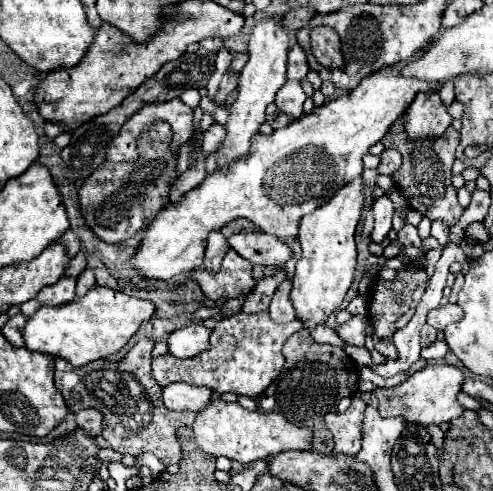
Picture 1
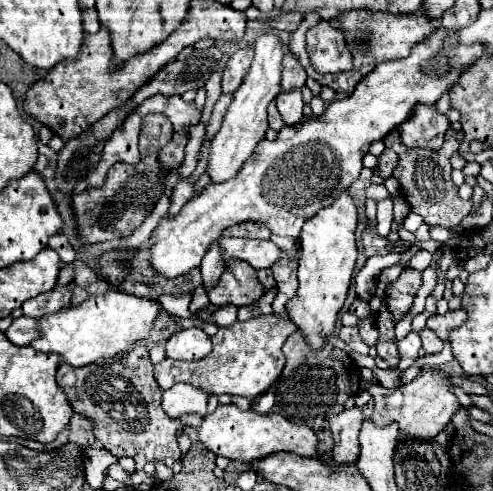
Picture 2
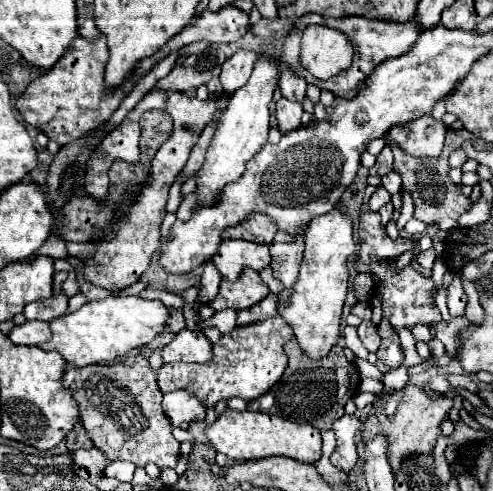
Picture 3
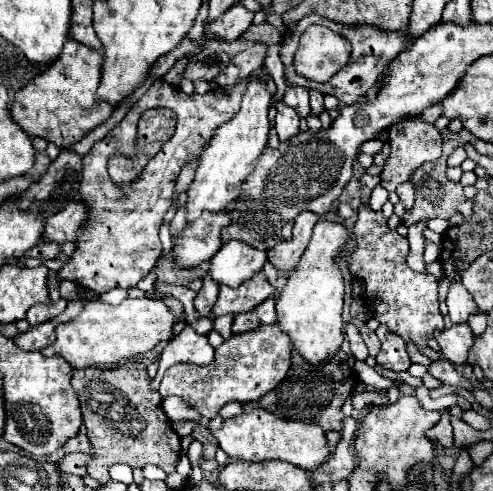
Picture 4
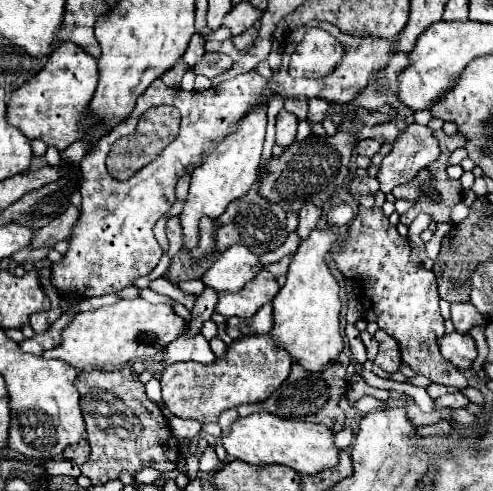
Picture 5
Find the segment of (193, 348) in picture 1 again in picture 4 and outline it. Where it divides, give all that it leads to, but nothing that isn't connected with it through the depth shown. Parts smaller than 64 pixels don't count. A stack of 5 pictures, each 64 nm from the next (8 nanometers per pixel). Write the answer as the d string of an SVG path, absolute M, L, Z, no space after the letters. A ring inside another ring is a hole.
M184 326L184 330L174 336L162 350L158 378L166 368L176 362L192 362L192 364L210 364L214 360L214 348L208 344L206 336L200 336L192 330L192 326Z

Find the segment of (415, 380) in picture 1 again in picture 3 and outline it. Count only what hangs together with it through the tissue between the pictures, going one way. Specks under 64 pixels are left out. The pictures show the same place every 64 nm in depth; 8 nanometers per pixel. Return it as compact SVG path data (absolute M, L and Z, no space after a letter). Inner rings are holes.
M406 386L394 394L382 394L382 398L372 404L360 440L362 444L366 444L378 434L384 436L388 440L388 462L392 466L392 472L396 474L400 472L402 460L406 460L408 456L430 454L434 450L434 444L440 436L440 422L448 416L450 408L452 408L450 398L444 396L430 398L422 388L414 388L414 386Z

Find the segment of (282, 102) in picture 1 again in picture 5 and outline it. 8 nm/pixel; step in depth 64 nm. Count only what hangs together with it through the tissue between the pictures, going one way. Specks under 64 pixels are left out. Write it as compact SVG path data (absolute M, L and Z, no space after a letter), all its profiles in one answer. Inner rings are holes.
M280 110L276 116L276 144L282 148L292 144L296 138L296 128L298 128L298 118L286 110Z

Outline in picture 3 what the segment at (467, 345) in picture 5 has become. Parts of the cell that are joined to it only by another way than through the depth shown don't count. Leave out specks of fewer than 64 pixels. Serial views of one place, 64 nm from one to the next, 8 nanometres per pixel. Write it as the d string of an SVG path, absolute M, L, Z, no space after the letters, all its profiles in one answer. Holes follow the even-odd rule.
M456 316L452 318L450 322L438 322L438 324L432 324L430 332L434 338L442 340L442 344L446 346L446 354L450 358L456 358L456 336L460 336L460 332L464 328L468 328L468 318L466 316Z

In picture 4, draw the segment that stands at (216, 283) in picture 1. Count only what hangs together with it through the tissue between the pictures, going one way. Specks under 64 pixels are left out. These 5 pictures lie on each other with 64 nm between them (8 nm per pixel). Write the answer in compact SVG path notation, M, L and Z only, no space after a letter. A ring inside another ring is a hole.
M258 272L256 276L246 280L240 288L220 286L220 296L212 308L212 314L224 316L224 314L250 312L272 296L274 296L274 286L268 282L264 272Z

